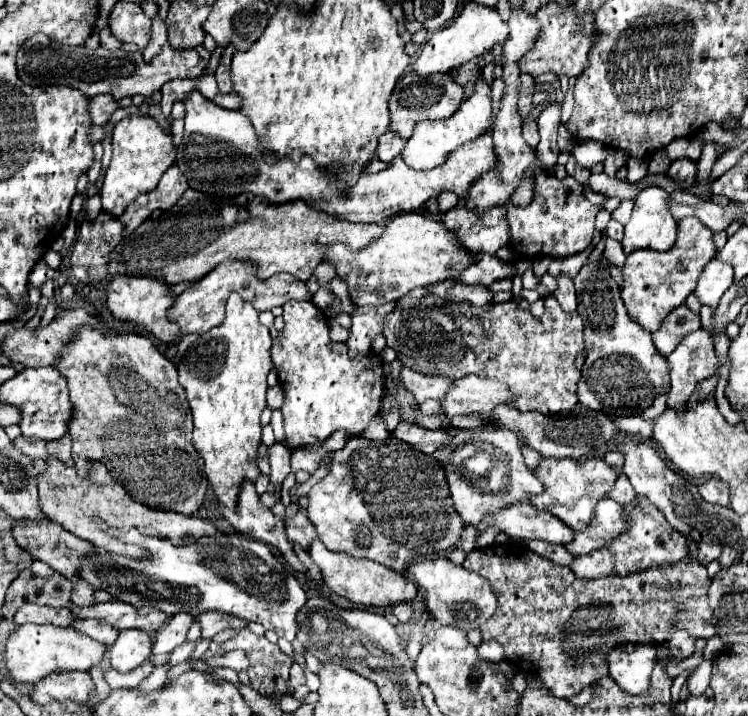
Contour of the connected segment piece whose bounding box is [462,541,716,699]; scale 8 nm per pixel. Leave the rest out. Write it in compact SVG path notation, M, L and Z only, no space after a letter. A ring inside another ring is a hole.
M510 541L474 549L466 555L462 567L488 579L498 599L496 613L480 627L482 639L498 641L504 647L504 655L510 665L514 665L522 673L540 677L542 683L546 683L546 687L552 691L552 695L560 699L570 699L590 683L608 675L608 651L616 645L636 641L638 633L658 635L658 645L668 643L672 633L676 631L688 631L692 637L704 639L716 635L710 623L712 611L706 603L710 577L706 567L690 555L676 563L664 563L644 571L634 571L630 575L606 575L602 579L590 579L590 583L582 583L582 579L574 579L570 567L556 565L550 559L532 553L524 543ZM678 603L684 605L684 611L676 609Z

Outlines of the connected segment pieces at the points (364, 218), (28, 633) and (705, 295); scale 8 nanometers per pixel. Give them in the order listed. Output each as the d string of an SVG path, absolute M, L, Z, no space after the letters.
M192 91L184 105L186 127L184 139L178 147L176 165L188 177L188 185L192 189L222 197L252 193L266 197L274 205L302 199L310 203L312 209L336 215L338 219L350 223L384 223L392 215L420 209L432 195L442 191L454 191L458 197L462 197L466 195L466 187L478 175L490 171L496 165L492 137L482 135L452 151L446 161L434 169L414 171L398 155L384 171L366 173L366 169L362 169L358 181L344 189L346 171L342 165L338 171L328 167L320 169L308 155L302 155L298 163L294 163L290 157L276 157L274 163L270 163L262 153L262 141L256 135L254 125L240 109L218 107L198 91Z
M26 623L18 627L6 641L2 661L12 681L16 683L34 683L50 671L88 671L92 665L102 661L106 645L90 639L88 635L78 635L74 629L54 627L54 625L32 625Z
M712 259L704 271L700 273L698 285L694 289L694 295L699 299L702 305L708 305L716 309L722 293L732 285L732 275L730 275L730 265L718 263Z

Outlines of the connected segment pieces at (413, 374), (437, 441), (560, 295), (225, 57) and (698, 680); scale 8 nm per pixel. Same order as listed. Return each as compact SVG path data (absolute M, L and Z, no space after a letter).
M402 367L400 381L412 391L412 395L418 403L424 403L428 399L438 399L438 395L442 395L442 391L446 391L446 387L450 385L452 379L430 377L430 375L422 375L410 367Z
M404 421L398 423L398 427L390 433L390 437L400 439L422 453L432 453L450 441L450 435L446 431L430 431L420 425L404 423Z
M558 277L558 289L554 291L554 297L558 299L564 313L570 315L576 311L576 293L570 277Z
M226 47L224 53L222 53L222 59L220 59L220 65L216 69L216 81L218 81L218 89L222 93L230 93L232 91L232 79L230 79L230 61L232 61L232 55L234 55L234 47Z
M702 659L700 665L696 665L694 671L686 679L688 691L692 695L702 695L710 685L710 673L712 673L712 661L710 659Z

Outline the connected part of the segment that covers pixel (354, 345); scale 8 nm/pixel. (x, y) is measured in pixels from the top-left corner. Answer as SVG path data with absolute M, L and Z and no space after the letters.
M394 303L378 307L354 307L352 311L352 329L348 345L350 359L362 359L372 351L372 341L384 329L384 317L394 309Z

